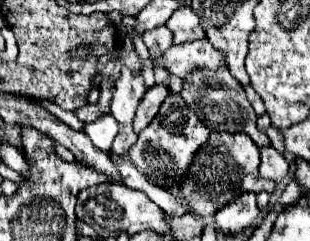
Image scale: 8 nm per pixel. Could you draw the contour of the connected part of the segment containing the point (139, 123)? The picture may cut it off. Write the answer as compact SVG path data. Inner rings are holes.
M156 84L152 90L148 90L136 110L136 116L134 116L134 132L140 134L152 120L154 116L158 114L162 102L168 98L168 88L164 84Z

